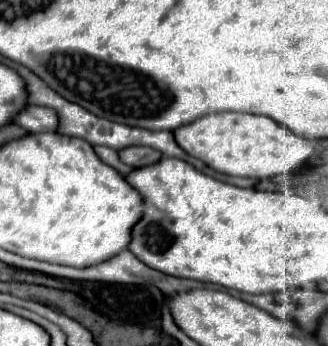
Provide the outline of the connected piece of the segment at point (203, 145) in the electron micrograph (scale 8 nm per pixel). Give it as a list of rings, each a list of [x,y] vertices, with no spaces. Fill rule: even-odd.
[[[214,112],[212,116],[202,116],[200,120],[194,120],[192,124],[184,124],[184,126],[176,128],[174,132],[176,132],[176,142],[190,156],[202,160],[204,164],[208,164],[210,168],[214,168],[218,172],[232,174],[232,176],[246,176],[246,178],[254,178],[254,180],[262,180],[262,178],[278,176],[278,174],[290,174],[294,170],[298,170],[306,162],[306,158],[312,154],[310,140],[296,136],[294,132],[276,124],[268,116],[252,116],[246,112]]]

